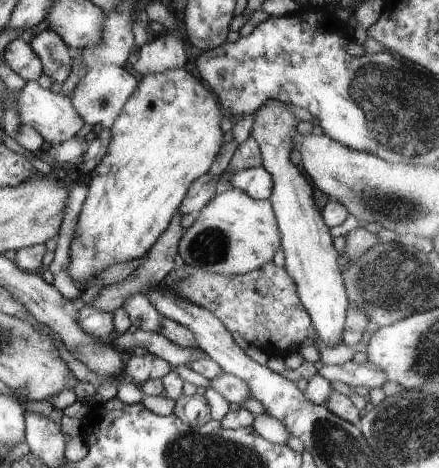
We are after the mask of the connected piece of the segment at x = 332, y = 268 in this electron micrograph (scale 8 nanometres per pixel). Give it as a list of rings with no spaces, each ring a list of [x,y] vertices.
[[[268,100],[257,111],[250,136],[260,146],[261,166],[268,171],[274,182],[273,192],[269,197],[278,229],[280,247],[285,252],[284,269],[297,285],[297,294],[311,319],[316,336],[323,345],[339,349],[344,342],[348,298],[340,270],[340,255],[335,251],[328,226],[323,222],[321,209],[315,204],[311,183],[291,162],[292,131],[296,129],[295,119],[287,104],[278,100]]]

